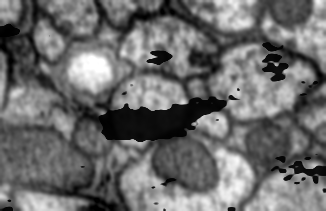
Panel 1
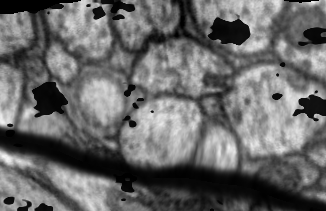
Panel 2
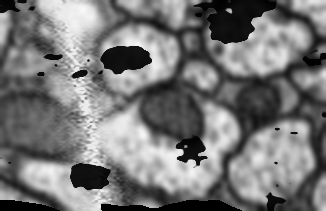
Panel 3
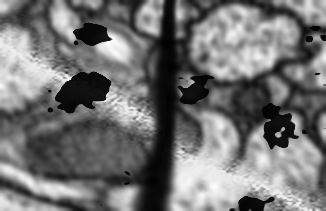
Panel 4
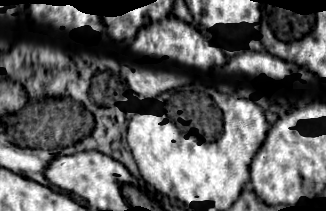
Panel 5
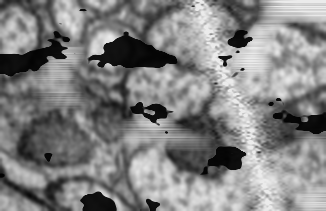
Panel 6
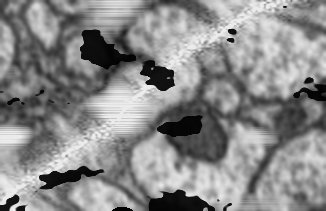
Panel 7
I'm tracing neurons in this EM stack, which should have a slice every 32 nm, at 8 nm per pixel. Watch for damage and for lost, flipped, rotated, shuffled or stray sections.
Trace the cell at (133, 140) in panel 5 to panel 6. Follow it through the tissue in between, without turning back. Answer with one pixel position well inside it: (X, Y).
(208, 207)

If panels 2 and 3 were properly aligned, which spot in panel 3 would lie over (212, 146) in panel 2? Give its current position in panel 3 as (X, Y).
(191, 75)

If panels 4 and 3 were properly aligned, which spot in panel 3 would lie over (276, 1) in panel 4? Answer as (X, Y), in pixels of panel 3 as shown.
(296, 4)

